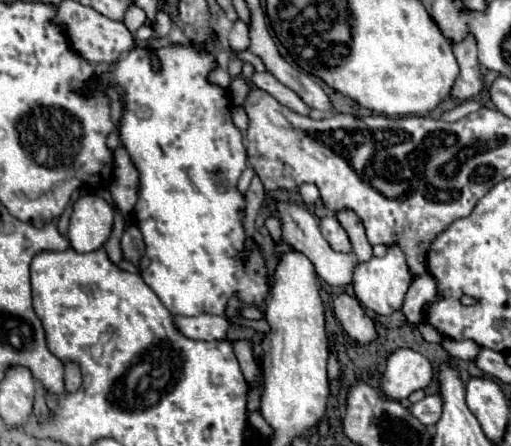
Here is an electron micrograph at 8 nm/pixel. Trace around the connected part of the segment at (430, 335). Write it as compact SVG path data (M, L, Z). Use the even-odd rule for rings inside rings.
M421 323L421 325L419 325L419 331L421 331L421 337L423 337L425 341L429 341L429 343L439 343L439 341L443 339L443 335L441 335L437 329L429 327L427 323Z

